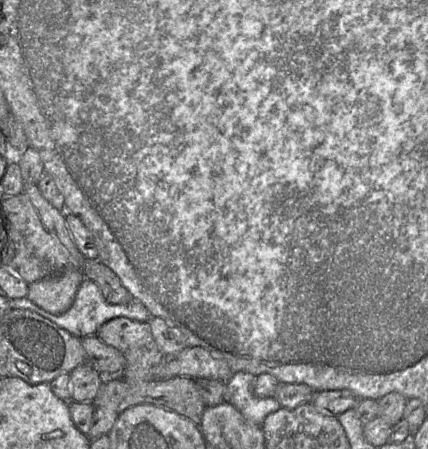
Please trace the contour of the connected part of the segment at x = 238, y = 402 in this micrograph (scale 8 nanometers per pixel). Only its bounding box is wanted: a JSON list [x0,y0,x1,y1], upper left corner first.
[226,372,281,426]

